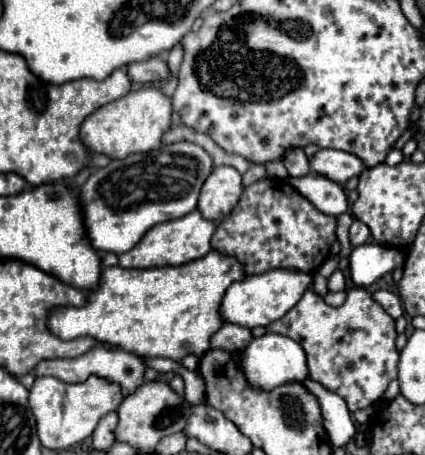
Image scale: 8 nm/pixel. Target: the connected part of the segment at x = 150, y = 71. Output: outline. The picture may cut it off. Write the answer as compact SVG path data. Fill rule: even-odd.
M151 57L147 61L131 63L127 67L129 67L131 79L137 81L137 83L163 83L171 75L169 65L161 57Z

